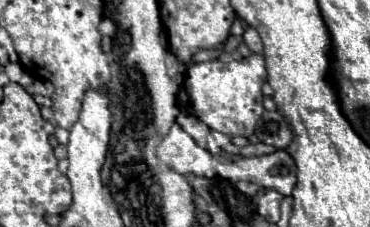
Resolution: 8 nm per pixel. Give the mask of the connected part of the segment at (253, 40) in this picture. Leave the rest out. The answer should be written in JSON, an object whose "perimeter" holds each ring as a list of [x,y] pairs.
{"perimeter":[[[247,27],[245,29],[245,33],[243,33],[243,41],[247,43],[247,47],[251,49],[251,51],[263,51],[263,43],[261,43],[261,39],[259,39],[259,35],[257,35],[257,31],[253,29],[253,27]]]}

